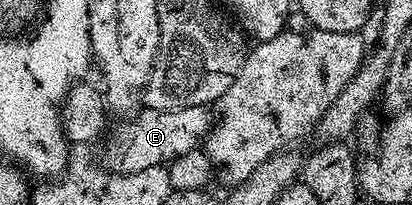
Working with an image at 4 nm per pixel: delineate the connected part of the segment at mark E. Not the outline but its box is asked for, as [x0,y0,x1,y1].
[105,106,211,174]

